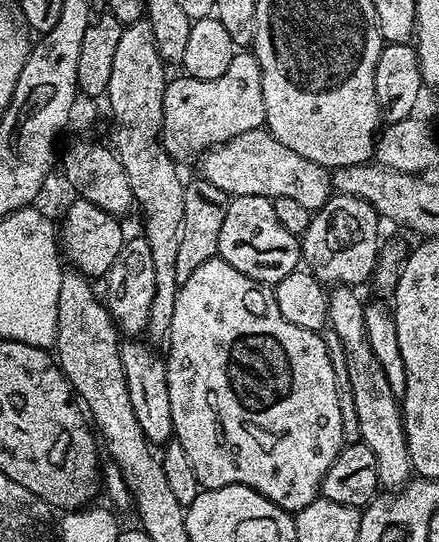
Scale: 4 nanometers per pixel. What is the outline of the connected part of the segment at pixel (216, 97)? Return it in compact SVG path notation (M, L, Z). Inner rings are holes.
M237 51L222 78L203 80L180 74L177 80L169 79L164 91L162 139L164 148L177 162L199 157L263 124L262 70L251 51Z

